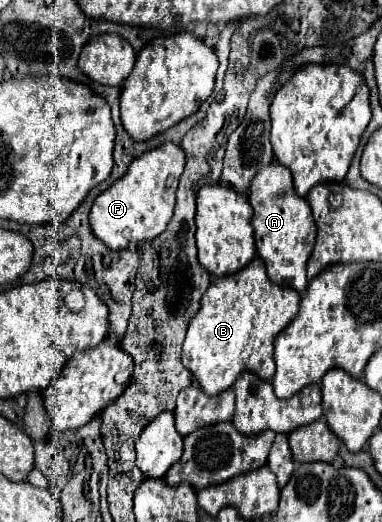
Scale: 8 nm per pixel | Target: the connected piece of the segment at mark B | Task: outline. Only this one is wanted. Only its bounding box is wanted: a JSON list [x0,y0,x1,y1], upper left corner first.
[182,257,300,395]

